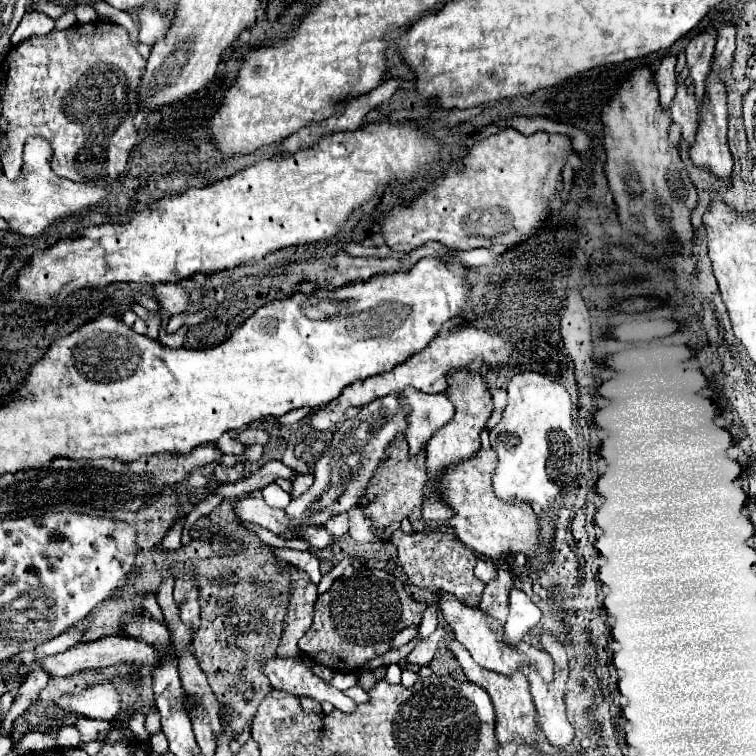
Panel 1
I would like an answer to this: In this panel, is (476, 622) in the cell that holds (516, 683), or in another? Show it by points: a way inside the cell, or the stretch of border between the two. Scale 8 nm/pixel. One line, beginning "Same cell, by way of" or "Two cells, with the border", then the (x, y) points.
Two cells, with the border (454, 639), (457, 639), (471, 653), (472, 659), (480, 667), (486, 668), (488, 671), (511, 676), (512, 673), (519, 670)

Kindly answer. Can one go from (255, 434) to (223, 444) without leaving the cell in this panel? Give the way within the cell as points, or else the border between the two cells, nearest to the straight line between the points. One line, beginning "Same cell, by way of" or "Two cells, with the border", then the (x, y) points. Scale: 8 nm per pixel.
Two cells, with the border (233, 434), (234, 439), (236, 439), (237, 442), (244, 444), (246, 447)

